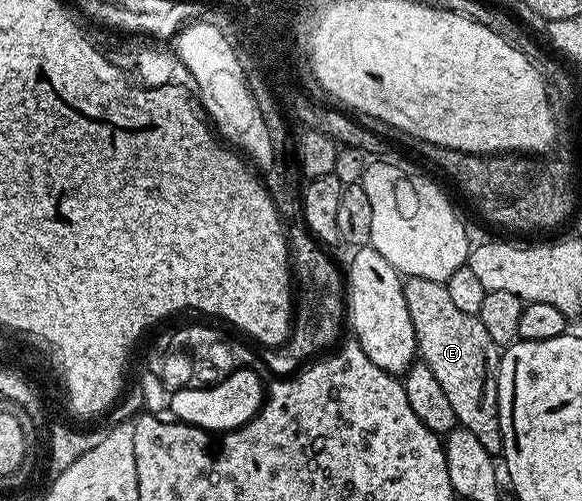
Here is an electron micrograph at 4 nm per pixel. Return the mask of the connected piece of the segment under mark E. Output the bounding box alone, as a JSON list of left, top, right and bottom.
[404,277,501,457]

